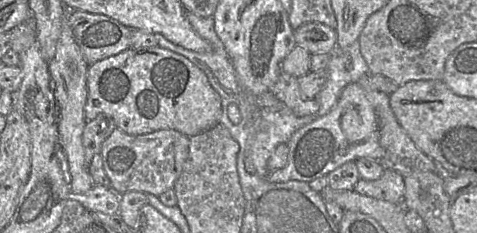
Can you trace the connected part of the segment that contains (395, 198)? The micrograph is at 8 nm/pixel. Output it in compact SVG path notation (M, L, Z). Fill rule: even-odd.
M385 169L382 176L377 180L360 179L353 190L375 199L393 204L403 204L404 177L395 170Z

